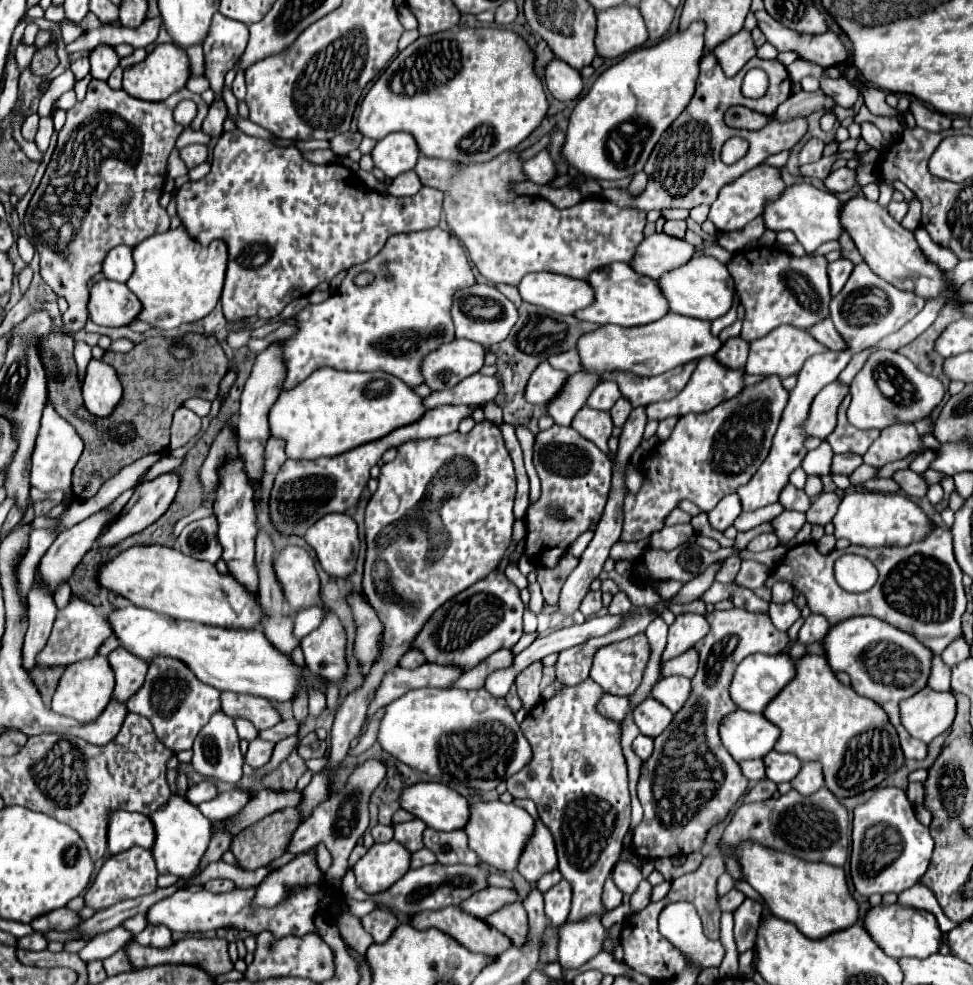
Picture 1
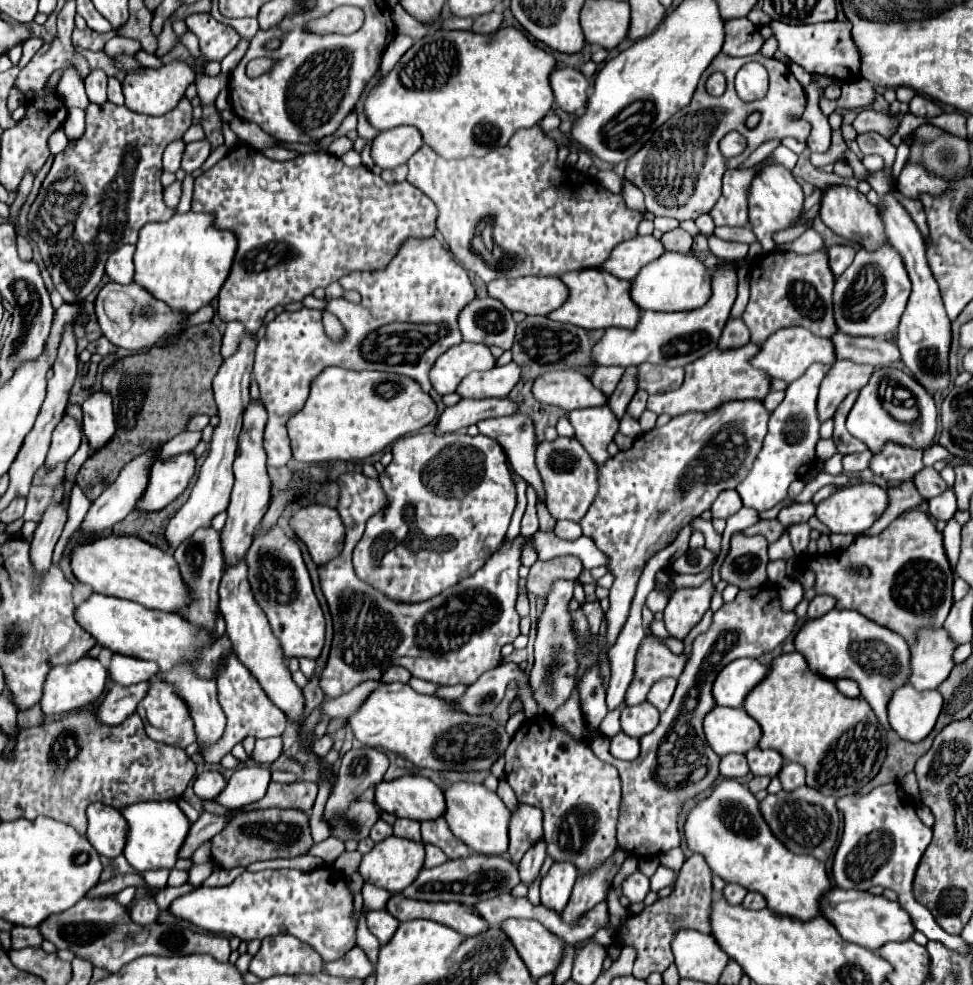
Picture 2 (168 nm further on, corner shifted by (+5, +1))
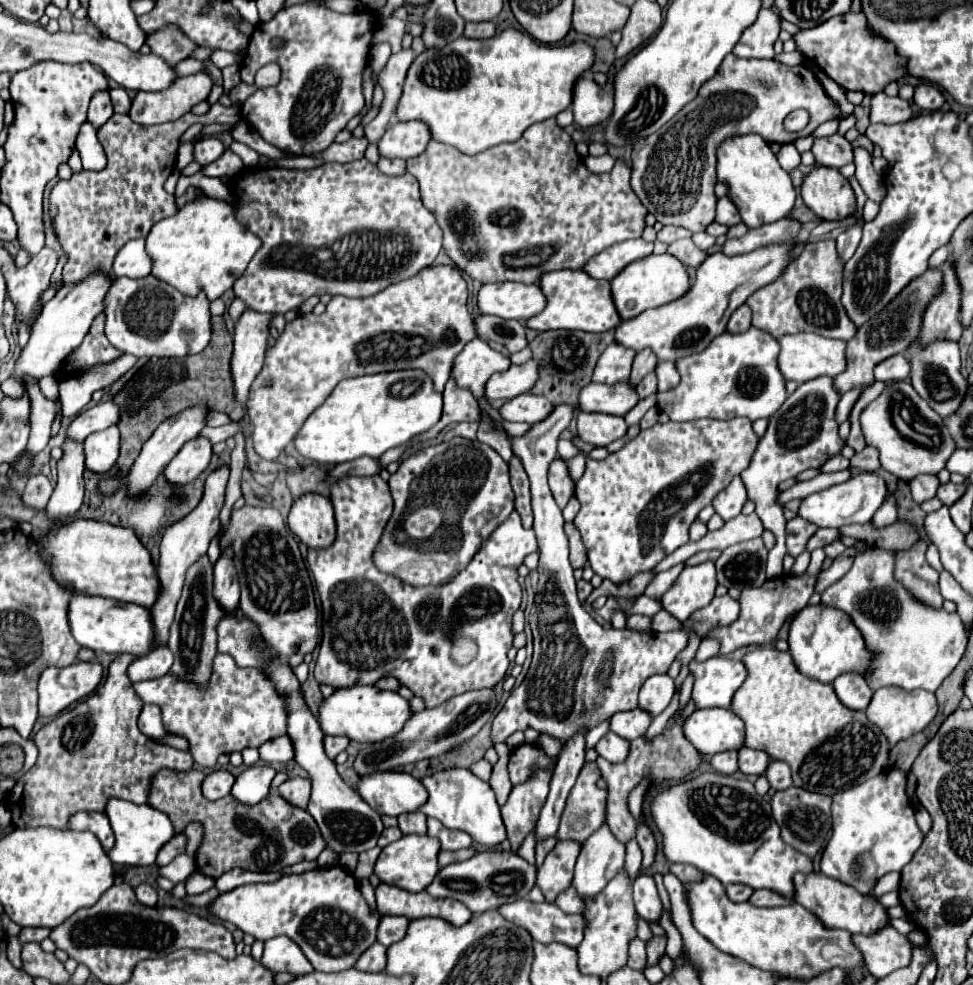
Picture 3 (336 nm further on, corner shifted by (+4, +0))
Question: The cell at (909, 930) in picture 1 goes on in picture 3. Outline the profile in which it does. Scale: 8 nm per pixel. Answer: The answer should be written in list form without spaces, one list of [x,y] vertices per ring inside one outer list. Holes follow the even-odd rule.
[[[816,872],[810,876],[798,874],[798,878],[794,878],[794,884],[798,886],[798,890],[794,894],[794,902],[802,904],[810,912],[814,912],[828,928],[842,928],[842,930],[848,930],[850,934],[870,936],[870,934],[876,934],[878,930],[890,926],[890,914],[878,902],[878,898],[860,894],[852,886],[846,886],[834,878],[828,878],[822,872]]]

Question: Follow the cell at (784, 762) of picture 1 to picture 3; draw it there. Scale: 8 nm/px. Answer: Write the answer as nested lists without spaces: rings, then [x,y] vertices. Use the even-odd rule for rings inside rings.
[[[742,746],[738,750],[738,764],[740,764],[740,772],[762,776],[766,772],[766,766],[770,764],[770,756],[762,750],[750,750]]]

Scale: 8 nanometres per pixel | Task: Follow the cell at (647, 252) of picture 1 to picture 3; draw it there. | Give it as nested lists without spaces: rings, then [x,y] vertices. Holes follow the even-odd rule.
[[[642,238],[618,242],[618,244],[610,246],[610,248],[606,248],[602,254],[596,254],[582,270],[588,272],[592,278],[612,280],[612,278],[616,278],[628,264],[650,256],[650,254],[652,254],[652,248],[654,248],[654,244],[644,242]]]

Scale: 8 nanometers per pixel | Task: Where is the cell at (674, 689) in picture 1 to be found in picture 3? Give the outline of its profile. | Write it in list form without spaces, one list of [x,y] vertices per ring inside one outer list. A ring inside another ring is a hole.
[[[664,674],[664,676],[652,676],[644,682],[638,698],[638,706],[646,712],[650,712],[652,718],[656,718],[672,700],[674,696],[674,680]]]

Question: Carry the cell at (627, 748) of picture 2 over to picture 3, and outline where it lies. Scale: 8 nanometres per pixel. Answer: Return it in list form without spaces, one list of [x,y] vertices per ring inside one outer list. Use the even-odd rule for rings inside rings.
[[[608,732],[608,734],[596,744],[596,752],[598,752],[602,758],[618,764],[618,762],[624,762],[624,760],[628,758],[628,754],[630,754],[630,742],[626,742],[624,738],[620,738],[620,736],[614,734],[614,732]]]

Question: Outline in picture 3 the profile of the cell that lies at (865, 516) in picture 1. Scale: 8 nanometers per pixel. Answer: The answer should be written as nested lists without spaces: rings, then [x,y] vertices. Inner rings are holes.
[[[860,472],[842,484],[836,484],[832,488],[806,496],[802,500],[798,516],[814,522],[818,528],[840,528],[844,524],[866,524],[872,520],[874,512],[880,508],[884,498],[886,498],[884,480],[878,474]]]

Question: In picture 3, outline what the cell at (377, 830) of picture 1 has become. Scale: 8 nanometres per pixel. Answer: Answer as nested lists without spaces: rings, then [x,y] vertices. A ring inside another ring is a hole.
[[[384,828],[384,832],[380,834],[380,840],[378,840],[378,846],[384,848],[384,846],[388,846],[390,842],[400,840],[400,838],[402,838],[402,832],[400,832],[398,828]]]

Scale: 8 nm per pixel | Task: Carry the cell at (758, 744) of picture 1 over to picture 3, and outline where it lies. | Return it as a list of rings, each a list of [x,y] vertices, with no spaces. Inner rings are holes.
[[[702,708],[684,722],[686,738],[706,756],[744,746],[744,722],[728,708]]]

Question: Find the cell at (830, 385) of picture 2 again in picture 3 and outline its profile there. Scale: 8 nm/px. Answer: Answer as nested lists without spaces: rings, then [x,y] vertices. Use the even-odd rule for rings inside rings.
[[[938,268],[926,270],[926,274],[922,274],[922,278],[916,278],[914,282],[910,282],[910,286],[906,286],[906,290],[902,290],[902,294],[898,294],[898,298],[894,298],[894,302],[890,302],[890,306],[886,306],[886,310],[882,310],[882,314],[878,314],[878,318],[872,318],[870,322],[866,322],[866,326],[858,328],[856,336],[852,340],[848,340],[846,370],[842,374],[834,376],[834,388],[838,394],[844,394],[852,388],[868,386],[870,382],[874,382],[872,370],[878,362],[882,362],[884,358],[890,358],[894,354],[906,352],[906,346],[910,346],[910,342],[914,342],[914,338],[918,338],[922,314],[926,310],[926,302],[930,302],[930,286],[934,286],[934,282],[938,282]]]

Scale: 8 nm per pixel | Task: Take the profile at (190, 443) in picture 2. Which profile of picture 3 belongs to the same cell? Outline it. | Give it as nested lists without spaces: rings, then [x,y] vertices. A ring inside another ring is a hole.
[[[230,422],[230,424],[226,424],[226,426],[218,426],[218,428],[204,428],[204,430],[200,432],[200,436],[206,438],[206,440],[210,440],[212,444],[218,444],[218,442],[224,442],[226,438],[230,438],[236,430],[238,430],[238,426]]]

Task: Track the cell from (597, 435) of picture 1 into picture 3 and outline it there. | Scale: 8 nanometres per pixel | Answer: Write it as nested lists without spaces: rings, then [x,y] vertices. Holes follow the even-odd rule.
[[[578,414],[578,436],[592,446],[608,446],[610,442],[622,438],[628,426],[622,416],[610,414]]]

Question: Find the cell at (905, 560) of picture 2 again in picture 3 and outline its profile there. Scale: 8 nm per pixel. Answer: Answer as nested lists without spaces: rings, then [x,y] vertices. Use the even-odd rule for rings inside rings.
[[[918,538],[908,550],[894,552],[894,578],[924,606],[942,608],[938,572],[926,560],[928,542]]]

